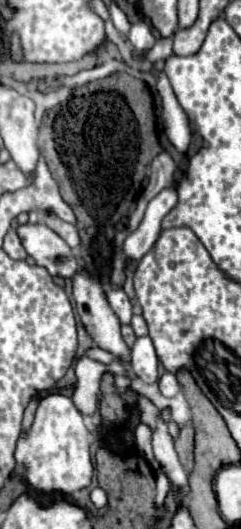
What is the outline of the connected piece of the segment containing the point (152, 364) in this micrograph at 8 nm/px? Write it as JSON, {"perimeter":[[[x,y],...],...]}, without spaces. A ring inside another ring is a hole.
{"perimeter":[[[138,337],[132,347],[132,371],[146,383],[158,381],[158,357],[150,337]]]}

